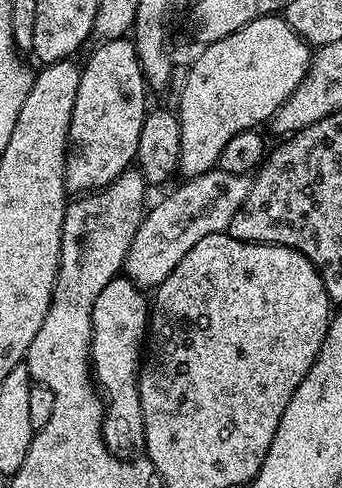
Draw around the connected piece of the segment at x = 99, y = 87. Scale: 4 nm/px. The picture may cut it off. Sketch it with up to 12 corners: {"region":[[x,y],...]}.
{"region":[[135,41],[83,63],[64,185],[104,189],[135,163],[146,105]]}

